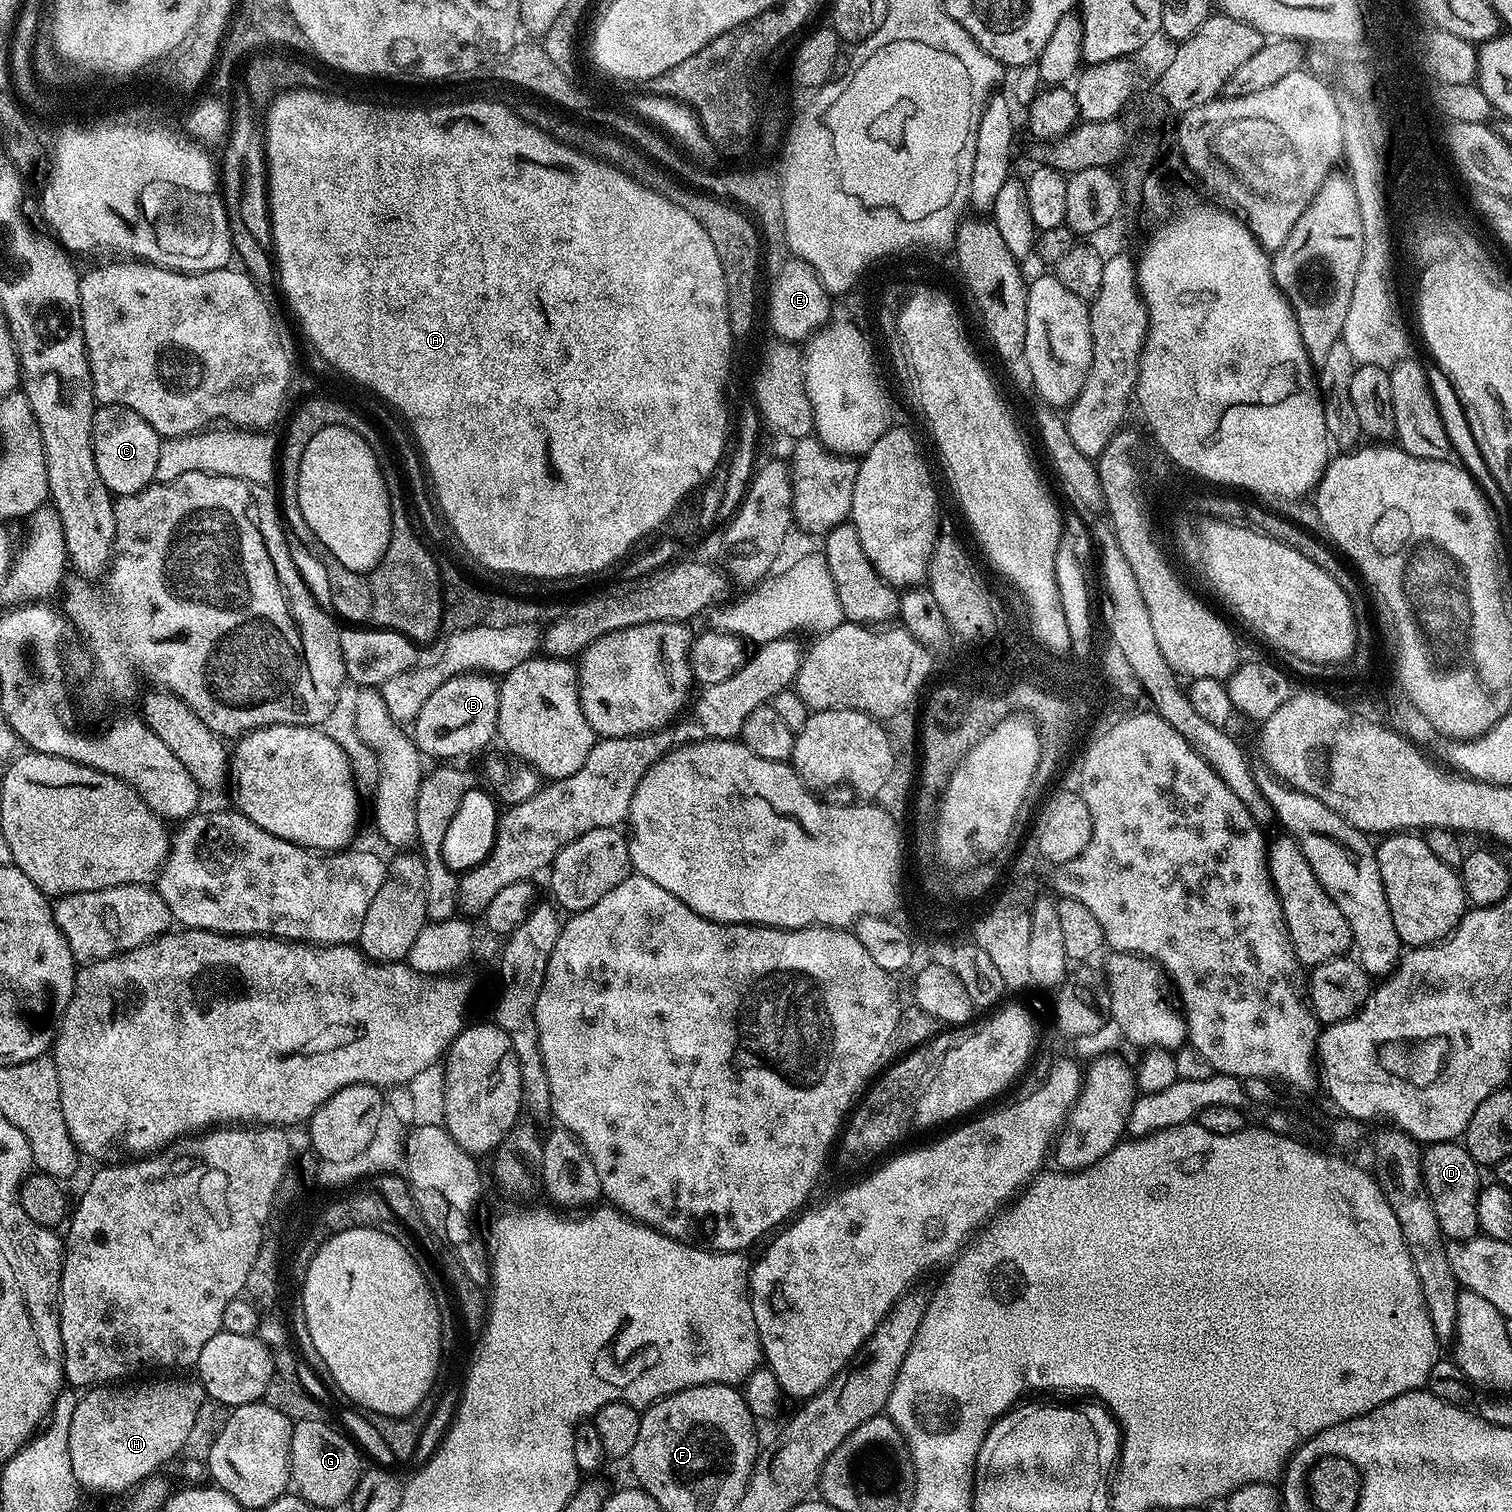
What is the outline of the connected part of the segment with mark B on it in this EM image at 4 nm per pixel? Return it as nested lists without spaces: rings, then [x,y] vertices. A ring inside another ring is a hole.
[[[468,672],[464,676],[450,678],[450,682],[442,682],[442,686],[438,686],[438,690],[426,698],[422,710],[418,710],[416,720],[410,725],[410,735],[416,742],[417,750],[425,757],[433,756],[436,762],[452,762],[455,756],[470,756],[482,751],[491,740],[497,739],[499,693],[497,681],[491,675],[478,672]]]

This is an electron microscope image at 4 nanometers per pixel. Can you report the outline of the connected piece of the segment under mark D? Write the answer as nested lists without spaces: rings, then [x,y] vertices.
[[[1447,1140],[1430,1144],[1423,1149],[1424,1181],[1434,1202],[1434,1214],[1438,1214],[1438,1226],[1449,1241],[1470,1240],[1480,1232],[1478,1222],[1478,1198],[1482,1187],[1481,1169],[1476,1159],[1464,1148],[1463,1143]]]

